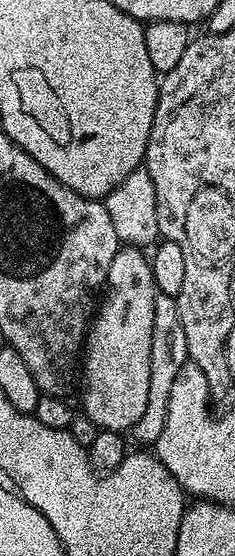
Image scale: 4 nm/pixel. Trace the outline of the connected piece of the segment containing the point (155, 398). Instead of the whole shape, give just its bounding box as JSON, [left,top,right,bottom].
[131,293,189,446]

